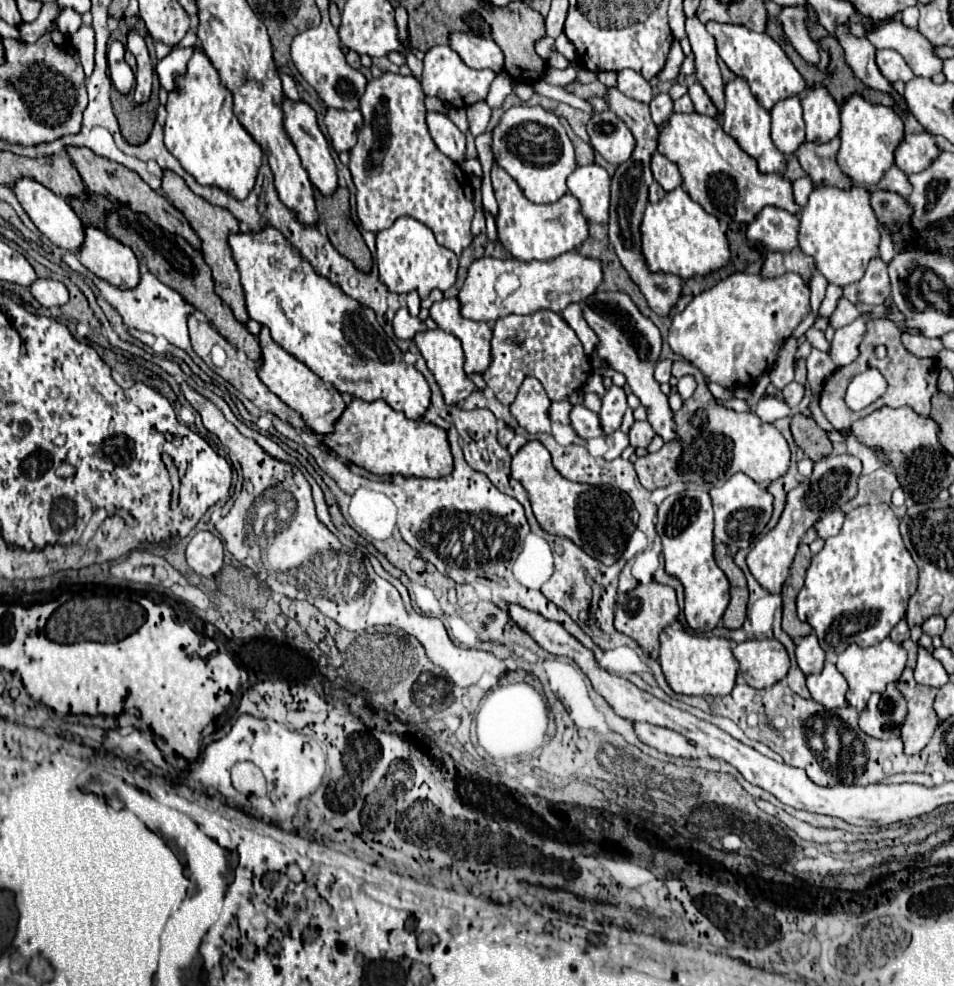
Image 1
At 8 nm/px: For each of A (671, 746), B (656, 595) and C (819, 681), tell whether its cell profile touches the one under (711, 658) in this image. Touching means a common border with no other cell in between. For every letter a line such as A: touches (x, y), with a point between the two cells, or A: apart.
A: apart
B: touches (658, 637)
C: apart

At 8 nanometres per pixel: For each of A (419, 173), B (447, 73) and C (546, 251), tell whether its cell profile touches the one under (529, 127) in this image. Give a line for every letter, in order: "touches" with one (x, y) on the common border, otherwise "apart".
A: apart
B: apart
C: touches (521, 188)

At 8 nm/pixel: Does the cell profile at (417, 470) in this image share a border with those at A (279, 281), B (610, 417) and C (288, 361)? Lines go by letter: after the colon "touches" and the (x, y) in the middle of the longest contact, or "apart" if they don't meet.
A: touches (387, 404)
B: apart
C: touches (335, 421)

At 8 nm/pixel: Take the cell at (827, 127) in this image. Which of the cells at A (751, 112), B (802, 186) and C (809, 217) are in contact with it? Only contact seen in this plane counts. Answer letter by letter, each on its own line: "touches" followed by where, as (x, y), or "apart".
A: apart
B: apart
C: apart

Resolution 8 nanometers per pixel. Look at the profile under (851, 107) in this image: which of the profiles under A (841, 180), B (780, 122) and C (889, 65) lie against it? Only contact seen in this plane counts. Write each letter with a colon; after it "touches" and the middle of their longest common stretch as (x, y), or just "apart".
A: touches (839, 165)
B: apart
C: apart

